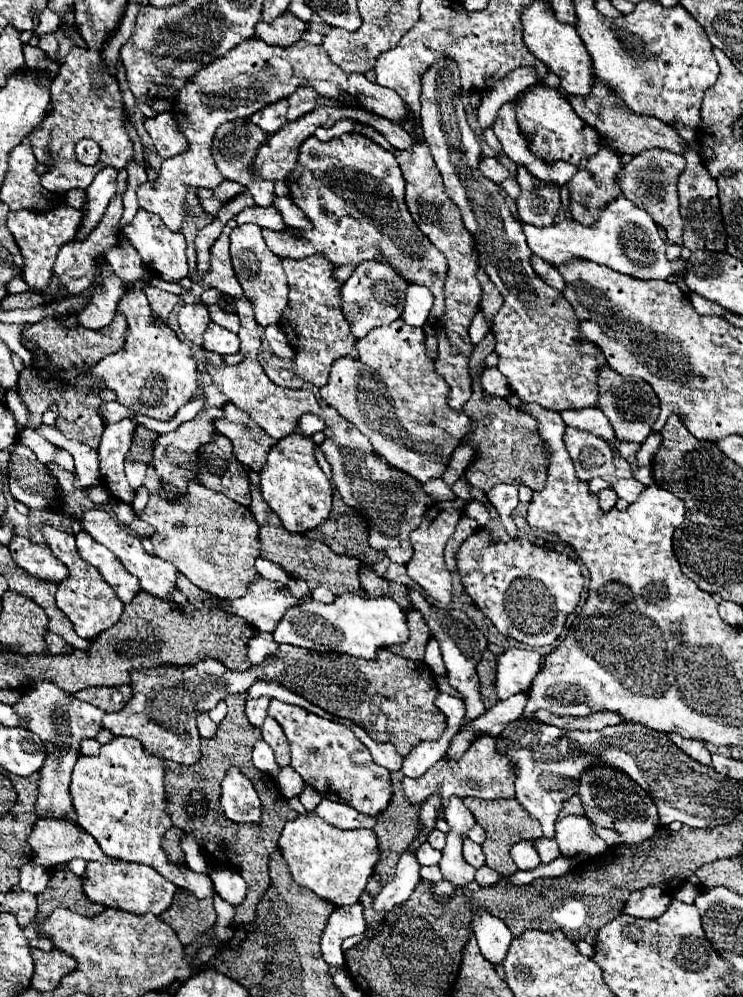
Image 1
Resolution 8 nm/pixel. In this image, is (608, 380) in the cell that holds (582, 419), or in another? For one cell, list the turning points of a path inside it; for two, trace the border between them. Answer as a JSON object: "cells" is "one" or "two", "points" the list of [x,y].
{"cells":"two","points":[[599,408],[604,412],[604,415],[606,415],[608,421],[610,421],[611,423],[611,426],[614,428],[615,438]]}

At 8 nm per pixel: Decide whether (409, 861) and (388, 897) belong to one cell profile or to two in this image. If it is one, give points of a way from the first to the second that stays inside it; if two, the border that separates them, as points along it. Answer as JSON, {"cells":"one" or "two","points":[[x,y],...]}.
{"cells":"one","points":[[402,882]]}

